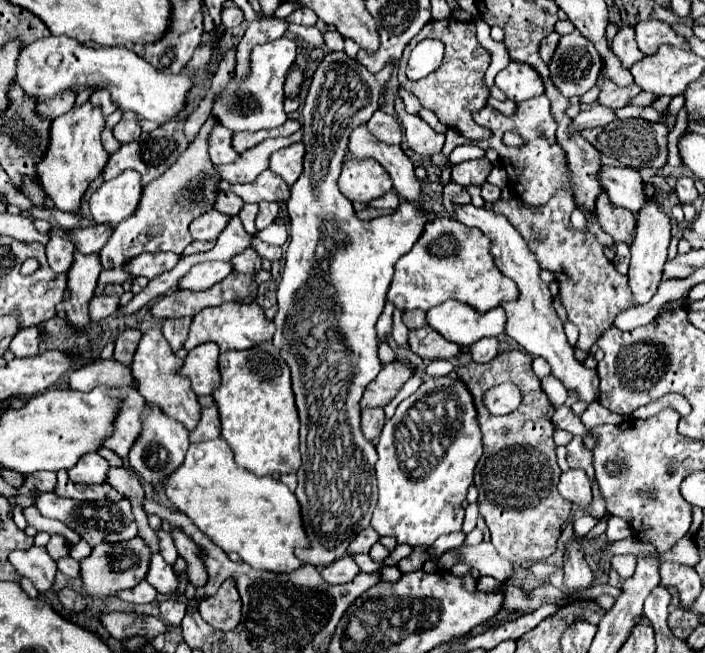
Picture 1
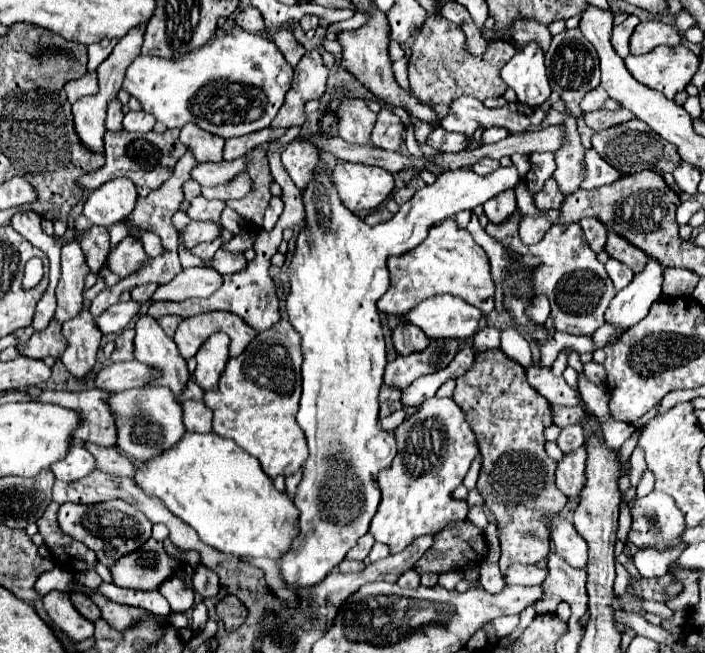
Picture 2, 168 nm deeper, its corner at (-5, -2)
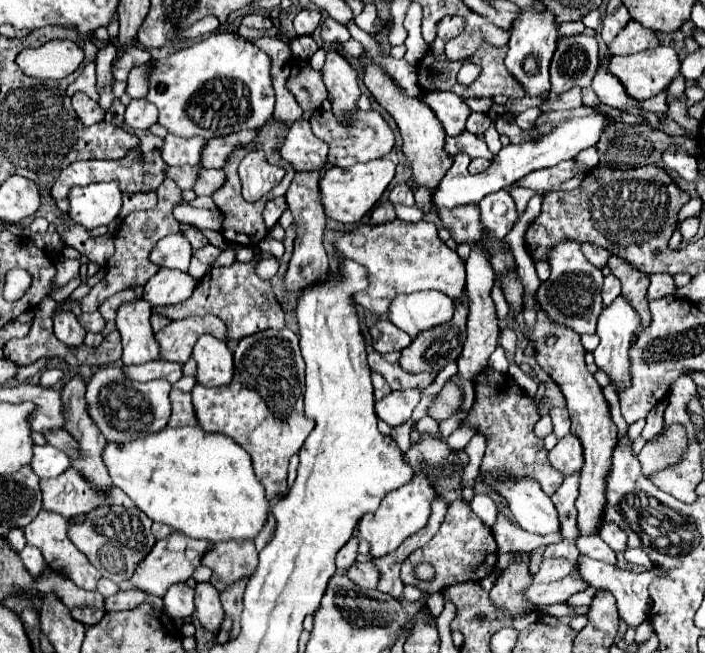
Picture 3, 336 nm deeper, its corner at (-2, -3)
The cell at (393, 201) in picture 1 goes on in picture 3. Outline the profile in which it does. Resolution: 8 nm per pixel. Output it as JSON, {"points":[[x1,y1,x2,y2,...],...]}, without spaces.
{"points":[[399,183,399,185,395,185,395,187,391,189,389,201,391,201,391,203,403,203,403,205,409,205,409,207,415,203,415,201,413,201,413,191,409,191,405,183]]}

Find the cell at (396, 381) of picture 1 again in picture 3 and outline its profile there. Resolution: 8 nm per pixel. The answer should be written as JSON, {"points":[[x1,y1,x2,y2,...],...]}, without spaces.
{"points":[[465,301,455,303,455,315,451,323,443,323,443,327,433,327,431,331,417,335,401,353,399,363,403,369,409,373,441,371,447,363,455,361,467,337,467,313,469,305]]}

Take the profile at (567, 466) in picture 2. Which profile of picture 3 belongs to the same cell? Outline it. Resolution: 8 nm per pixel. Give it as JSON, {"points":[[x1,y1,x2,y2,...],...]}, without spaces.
{"points":[[573,433,559,439,559,443,549,451,549,461,565,477,579,471,583,467,583,447,579,439]]}

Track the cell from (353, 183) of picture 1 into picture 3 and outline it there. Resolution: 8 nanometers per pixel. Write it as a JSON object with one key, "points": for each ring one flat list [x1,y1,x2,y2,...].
{"points":[[381,157,369,163,357,163,347,169,343,167,327,169,319,181,325,215,339,223,357,223,379,201,379,197,391,183,393,175,395,175,395,163,389,157]]}

